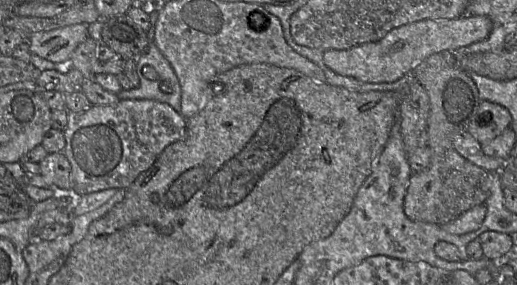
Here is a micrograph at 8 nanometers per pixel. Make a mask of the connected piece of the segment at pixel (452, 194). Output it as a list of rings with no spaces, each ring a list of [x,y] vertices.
[[[441,51],[428,56],[414,67],[411,74],[424,87],[430,101],[427,139],[431,149],[431,164],[428,169],[412,174],[404,198],[404,212],[413,221],[442,226],[485,204],[491,195],[488,171],[465,159],[453,145],[454,135],[467,131],[483,100],[475,82],[459,66],[453,52]]]

